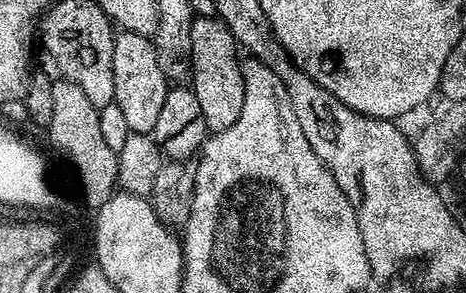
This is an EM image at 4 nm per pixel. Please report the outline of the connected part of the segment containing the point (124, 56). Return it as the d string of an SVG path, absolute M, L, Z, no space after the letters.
M123 31L115 34L114 43L114 101L123 112L129 133L155 134L158 114L170 88L168 77L158 67L158 55L151 37Z

